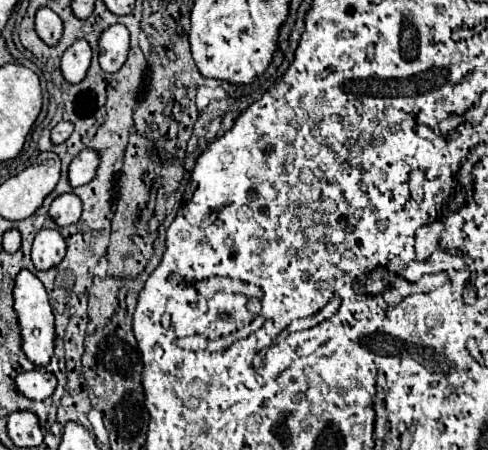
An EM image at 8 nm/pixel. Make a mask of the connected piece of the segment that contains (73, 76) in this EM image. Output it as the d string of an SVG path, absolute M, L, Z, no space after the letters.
M81 38L73 46L69 46L69 50L61 58L61 72L63 72L65 80L71 84L81 82L89 70L91 58L93 58L93 52L91 52L89 42L85 42L85 38Z

